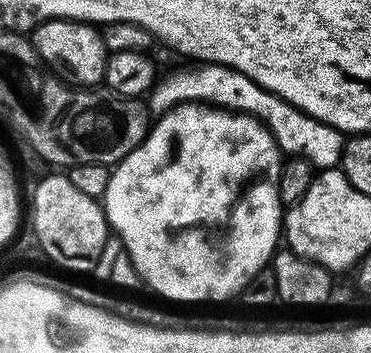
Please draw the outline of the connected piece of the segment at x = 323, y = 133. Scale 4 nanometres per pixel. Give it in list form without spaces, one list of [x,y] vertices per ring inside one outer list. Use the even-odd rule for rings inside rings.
[[[193,63],[190,66],[190,69],[175,70],[166,81],[165,78],[158,80],[147,97],[150,114],[160,115],[174,109],[176,105],[186,103],[204,103],[214,107],[231,109],[235,113],[248,113],[250,117],[255,117],[258,121],[264,121],[269,126],[269,130],[276,138],[282,154],[293,159],[308,161],[317,171],[335,169],[340,166],[341,156],[345,150],[347,140],[346,134],[342,133],[340,129],[331,127],[322,121],[317,121],[314,117],[308,117],[301,109],[296,109],[291,103],[287,103],[282,97],[278,97],[276,93],[268,93],[263,86],[252,81],[246,73],[240,73],[226,65],[214,65],[212,63]]]

